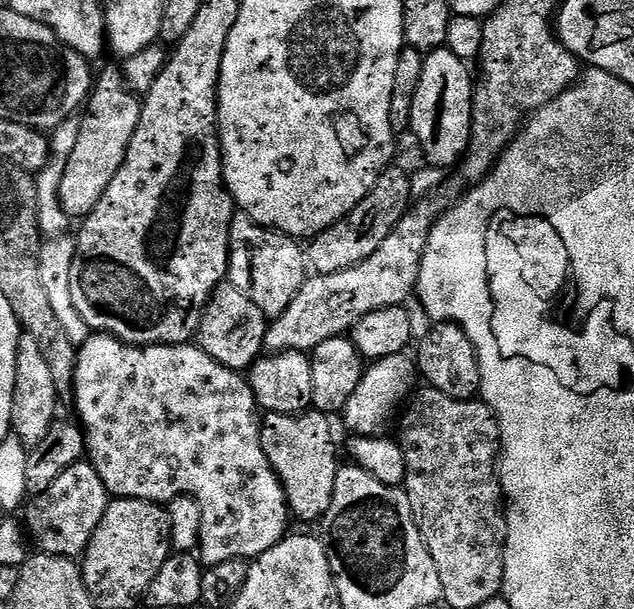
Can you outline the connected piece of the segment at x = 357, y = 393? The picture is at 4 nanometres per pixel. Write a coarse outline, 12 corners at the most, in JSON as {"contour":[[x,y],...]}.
{"contour":[[407,354],[375,360],[342,412],[353,436],[383,436],[413,394]]}

